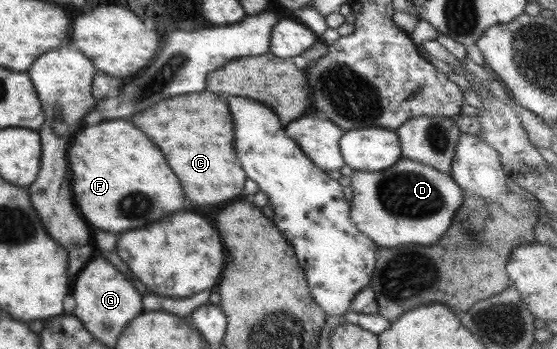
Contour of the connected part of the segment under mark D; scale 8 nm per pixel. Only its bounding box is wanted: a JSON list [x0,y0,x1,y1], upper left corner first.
[348,158,463,248]

